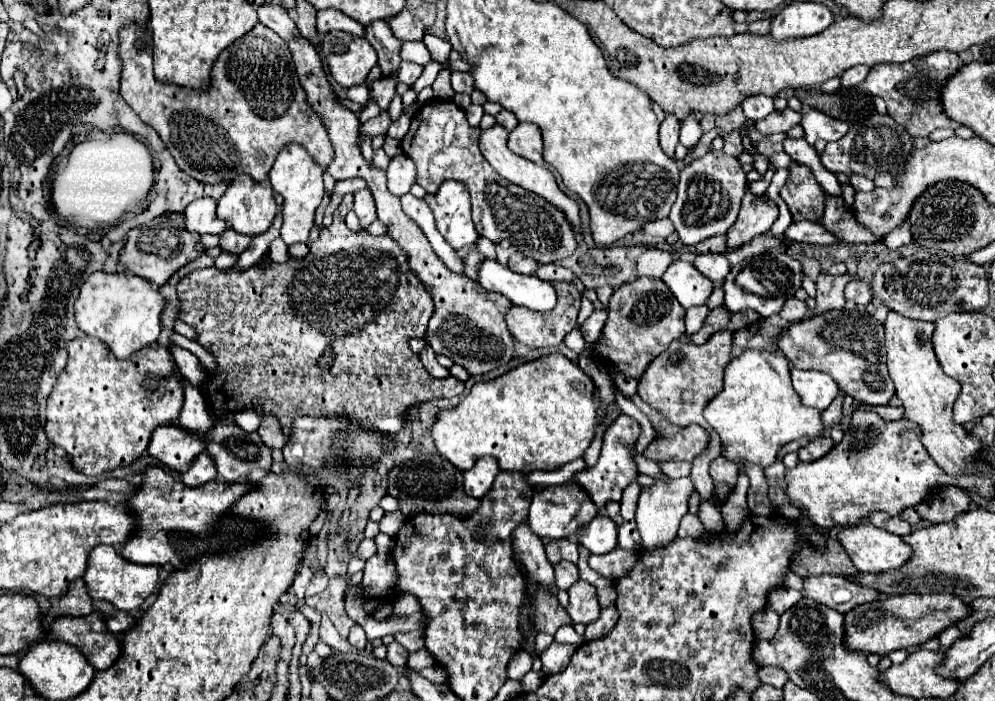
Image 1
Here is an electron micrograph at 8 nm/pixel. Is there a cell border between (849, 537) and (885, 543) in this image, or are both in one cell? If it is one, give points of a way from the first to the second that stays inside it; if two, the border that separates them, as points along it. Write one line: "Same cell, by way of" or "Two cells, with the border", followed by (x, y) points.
Same cell, by way of (882, 540)

